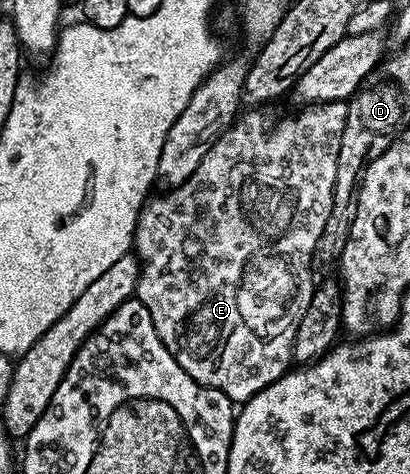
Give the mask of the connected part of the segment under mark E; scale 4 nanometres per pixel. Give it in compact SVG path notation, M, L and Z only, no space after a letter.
M326 101L320 105L308 105L300 110L296 117L287 117L276 125L271 125L270 119L263 111L247 111L247 114L244 112L236 116L235 122L211 144L205 159L201 159L197 171L193 171L193 175L189 175L185 183L174 186L164 197L152 196L144 204L135 228L133 253L138 257L140 264L139 282L135 288L137 300L149 311L161 343L165 343L173 359L177 359L181 368L198 385L208 385L210 389L221 391L233 403L247 401L253 395L257 395L257 391L269 387L288 372L292 364L293 335L297 335L297 327L301 327L301 315L305 315L305 307L309 307L309 299L313 292L311 265L313 266L315 248L321 239L321 231L325 231L329 211L333 211L337 155L341 147L341 135L345 131L347 101Z

